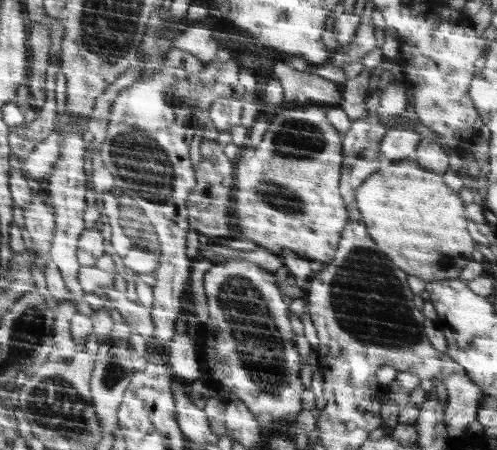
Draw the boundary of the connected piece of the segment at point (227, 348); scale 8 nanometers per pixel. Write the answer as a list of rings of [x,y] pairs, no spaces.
[[[226,260],[226,263],[222,261],[222,263],[218,263],[218,265],[214,265],[214,267],[210,267],[208,271],[204,274],[203,278],[204,289],[208,304],[208,320],[206,326],[203,328],[205,331],[205,335],[201,338],[201,348],[200,348],[200,361],[202,362],[201,370],[203,373],[210,373],[210,380],[213,380],[213,383],[218,384],[221,389],[224,390],[224,395],[226,397],[239,399],[250,411],[252,411],[252,415],[256,417],[256,421],[258,421],[258,425],[260,425],[260,429],[262,431],[272,431],[272,429],[276,429],[276,427],[282,427],[282,425],[286,425],[286,423],[294,423],[294,419],[298,417],[298,413],[302,411],[302,403],[300,403],[300,397],[303,397],[302,391],[304,391],[304,384],[300,379],[300,353],[296,351],[296,334],[292,331],[292,327],[290,327],[290,321],[288,321],[288,305],[284,303],[284,299],[282,299],[282,293],[278,291],[278,285],[276,285],[276,277],[270,273],[270,271],[264,271],[264,269],[260,269],[258,265],[254,265],[254,263],[248,263],[245,260]]]

